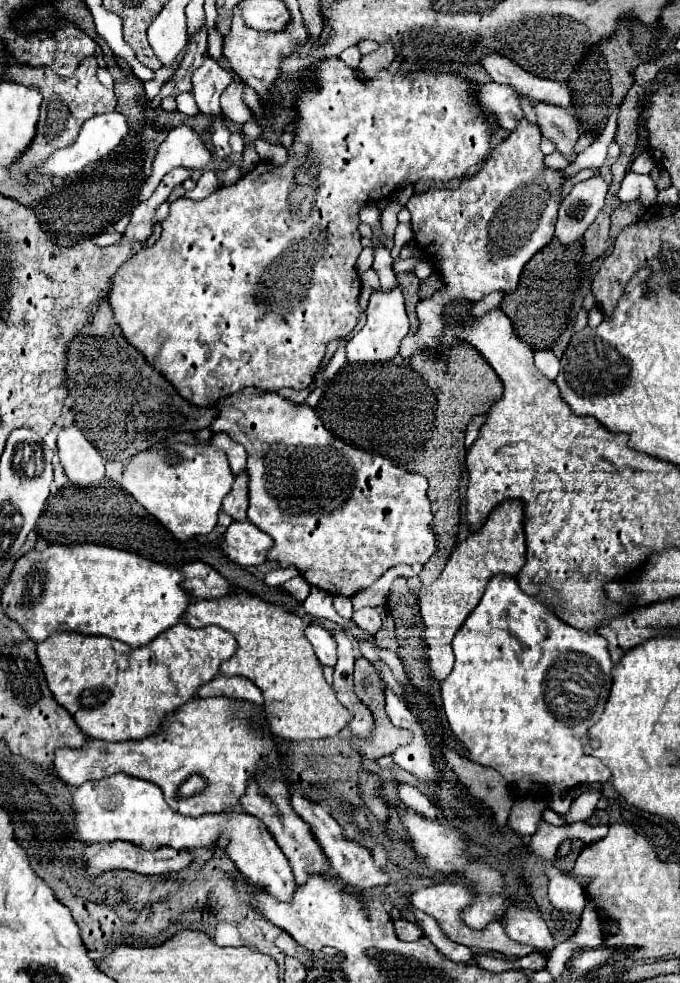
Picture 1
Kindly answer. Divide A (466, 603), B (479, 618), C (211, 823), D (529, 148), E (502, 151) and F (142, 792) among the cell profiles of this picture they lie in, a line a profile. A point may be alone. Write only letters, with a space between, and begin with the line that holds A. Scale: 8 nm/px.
A
B
C F
D E

